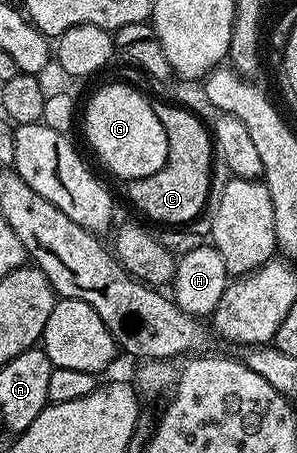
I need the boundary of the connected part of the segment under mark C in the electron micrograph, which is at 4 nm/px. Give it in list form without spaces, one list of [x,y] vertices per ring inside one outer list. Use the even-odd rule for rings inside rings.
[[[154,101],[157,122],[165,130],[167,161],[157,174],[126,181],[127,196],[131,204],[143,216],[156,220],[159,226],[187,226],[203,212],[207,195],[211,192],[211,156],[213,160],[213,136],[187,108]]]

